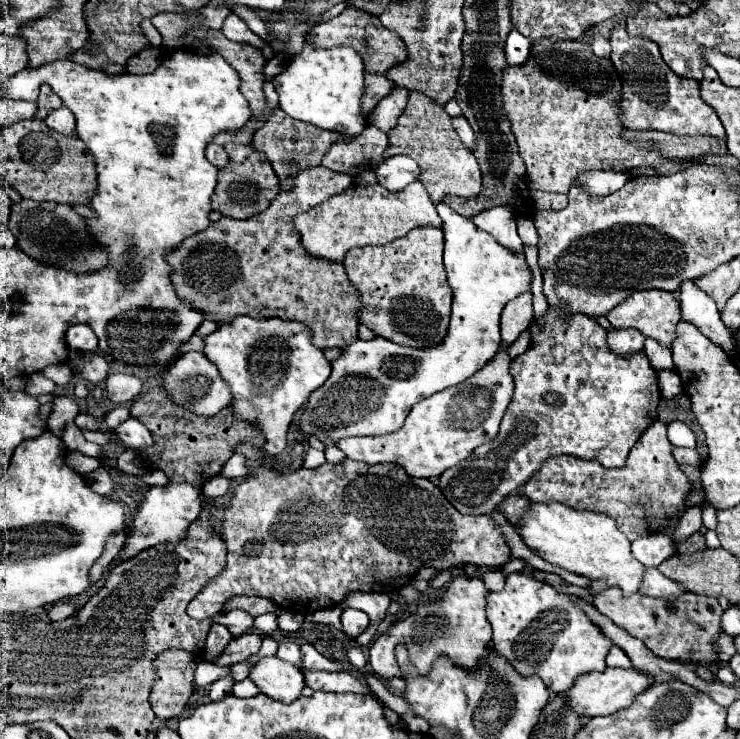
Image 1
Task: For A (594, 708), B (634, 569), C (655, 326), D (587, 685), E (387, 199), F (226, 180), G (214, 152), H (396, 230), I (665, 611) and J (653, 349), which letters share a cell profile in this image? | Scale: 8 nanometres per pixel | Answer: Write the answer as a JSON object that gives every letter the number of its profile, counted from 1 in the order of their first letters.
{"A":1,"B":2,"C":3,"D":1,"E":4,"F":5,"G":6,"H":4,"I":7,"J":8}

